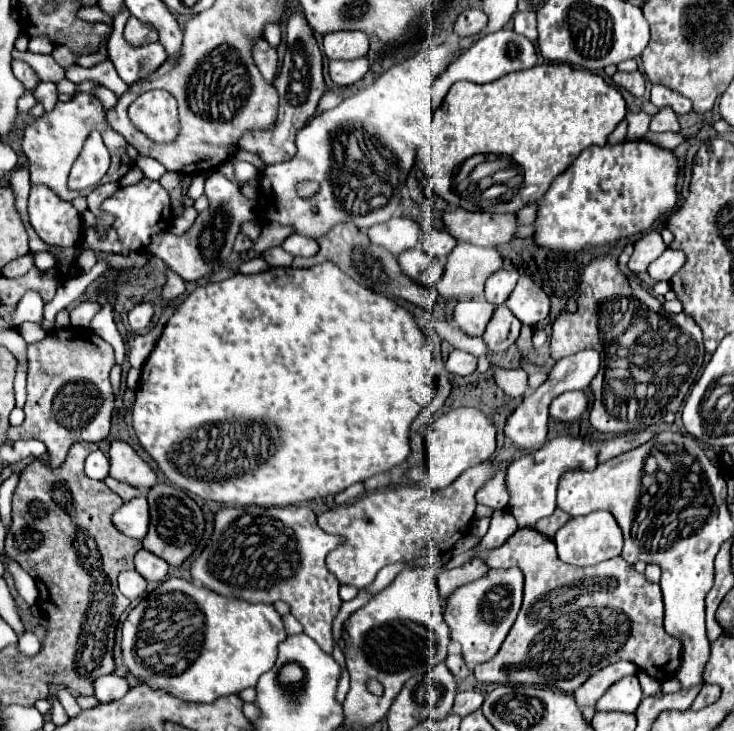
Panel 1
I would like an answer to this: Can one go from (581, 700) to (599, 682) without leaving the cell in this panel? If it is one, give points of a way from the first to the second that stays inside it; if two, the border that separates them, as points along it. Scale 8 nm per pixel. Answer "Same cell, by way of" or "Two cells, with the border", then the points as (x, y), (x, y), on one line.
Same cell, by way of (590, 689)

